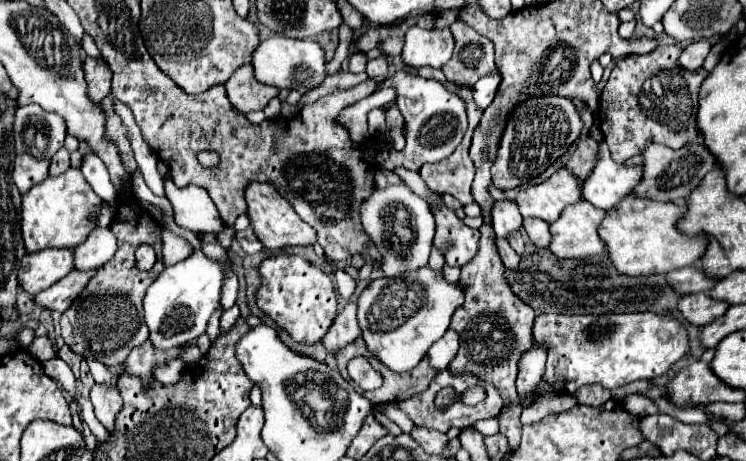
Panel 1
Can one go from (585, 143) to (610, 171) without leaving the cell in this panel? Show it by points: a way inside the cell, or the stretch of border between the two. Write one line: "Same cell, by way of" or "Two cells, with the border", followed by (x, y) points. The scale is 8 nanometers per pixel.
Two cells, with the border (581, 181), (583, 181), (583, 179), (586, 179), (590, 175), (592, 168), (594, 168), (597, 153), (599, 150), (599, 143)

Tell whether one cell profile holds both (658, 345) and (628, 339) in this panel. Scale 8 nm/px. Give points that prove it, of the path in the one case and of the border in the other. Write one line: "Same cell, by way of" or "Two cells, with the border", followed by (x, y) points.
Same cell, by way of (643, 345)

